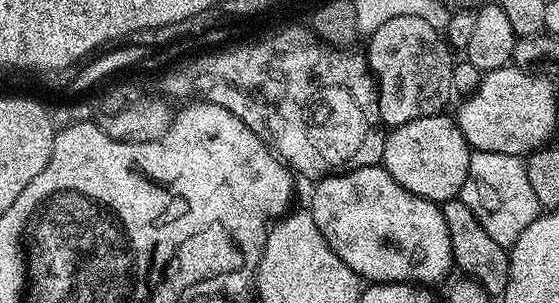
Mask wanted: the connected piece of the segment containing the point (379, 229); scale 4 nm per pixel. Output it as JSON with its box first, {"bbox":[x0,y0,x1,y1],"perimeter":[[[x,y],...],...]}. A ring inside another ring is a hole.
{"bbox":[310,164,453,287],"perimeter":[[[383,164],[351,169],[348,173],[333,173],[330,177],[319,178],[315,185],[310,212],[314,223],[318,223],[318,231],[322,231],[338,259],[365,282],[432,287],[435,281],[453,272],[450,231],[446,231],[443,208],[437,202],[406,191],[385,171]]]}

